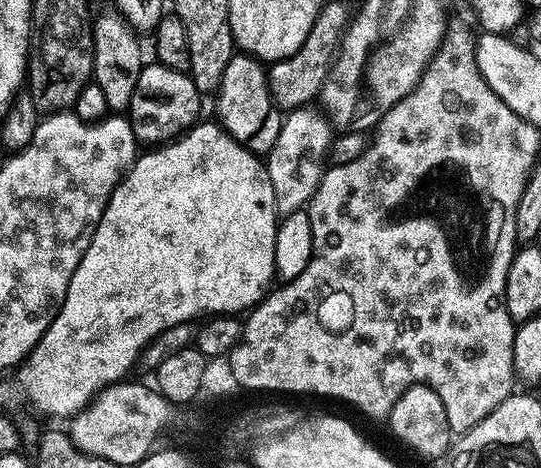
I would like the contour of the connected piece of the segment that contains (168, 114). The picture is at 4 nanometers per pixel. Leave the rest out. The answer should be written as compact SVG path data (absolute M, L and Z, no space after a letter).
M152 61L140 70L138 85L126 108L137 140L144 145L163 145L181 135L197 122L202 94L188 73L175 71Z

